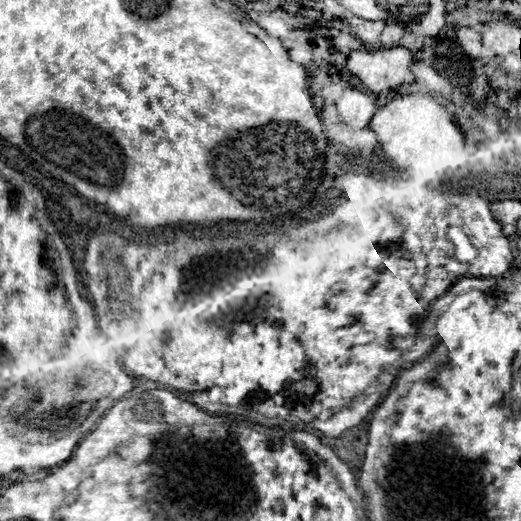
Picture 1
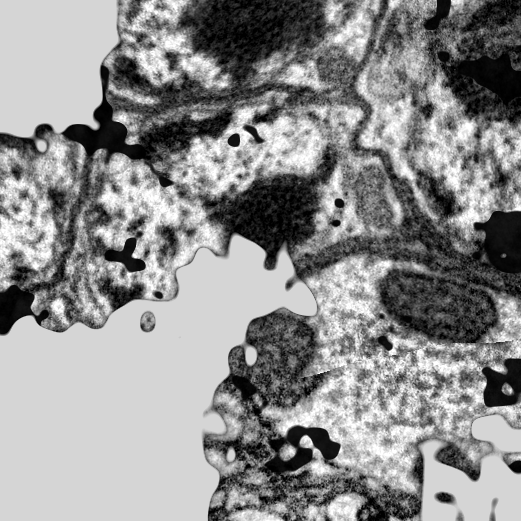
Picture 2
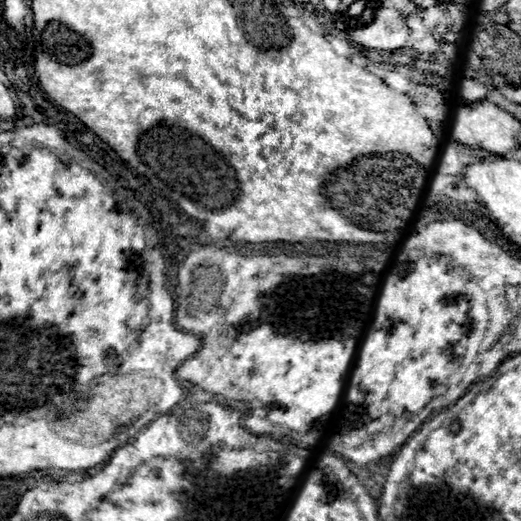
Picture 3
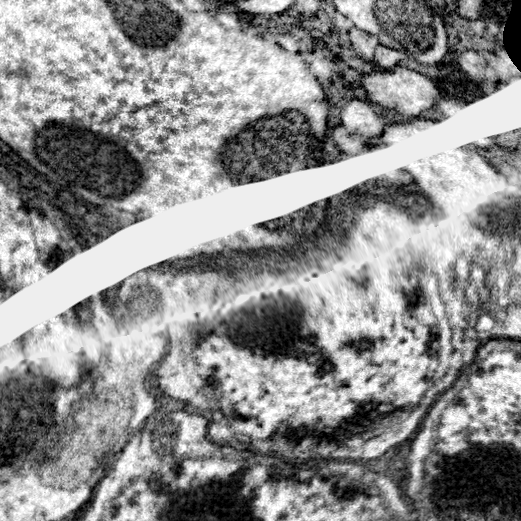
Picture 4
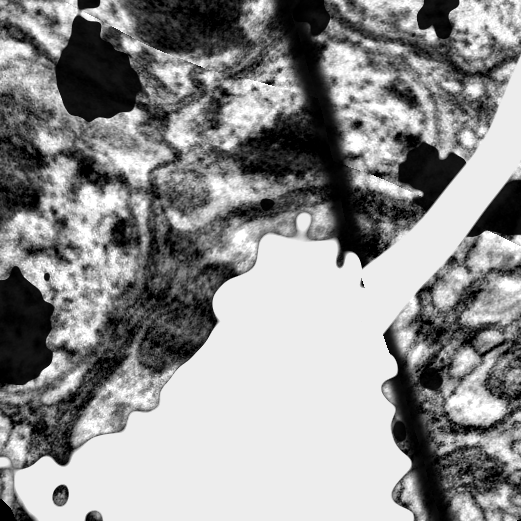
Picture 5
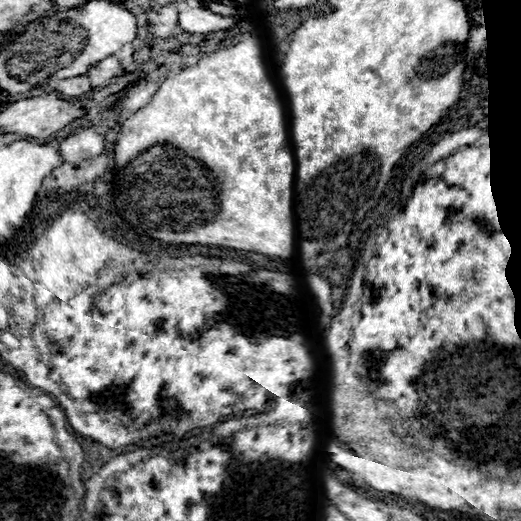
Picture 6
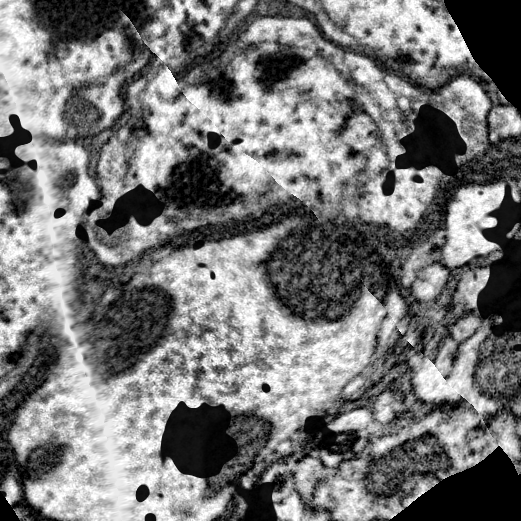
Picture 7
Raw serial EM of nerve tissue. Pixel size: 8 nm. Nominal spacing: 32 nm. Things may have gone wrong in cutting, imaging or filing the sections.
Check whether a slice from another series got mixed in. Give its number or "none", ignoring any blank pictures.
none

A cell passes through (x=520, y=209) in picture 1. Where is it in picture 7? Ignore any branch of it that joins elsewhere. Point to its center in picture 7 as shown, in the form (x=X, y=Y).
(x=506, y=121)

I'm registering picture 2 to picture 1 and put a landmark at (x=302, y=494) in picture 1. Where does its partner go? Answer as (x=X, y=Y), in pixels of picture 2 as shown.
(x=131, y=40)

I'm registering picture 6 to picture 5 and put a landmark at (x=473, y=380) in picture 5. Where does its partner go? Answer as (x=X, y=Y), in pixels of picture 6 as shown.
(x=101, y=50)

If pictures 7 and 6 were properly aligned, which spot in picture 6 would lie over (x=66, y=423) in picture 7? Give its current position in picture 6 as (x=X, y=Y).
(x=401, y=99)

